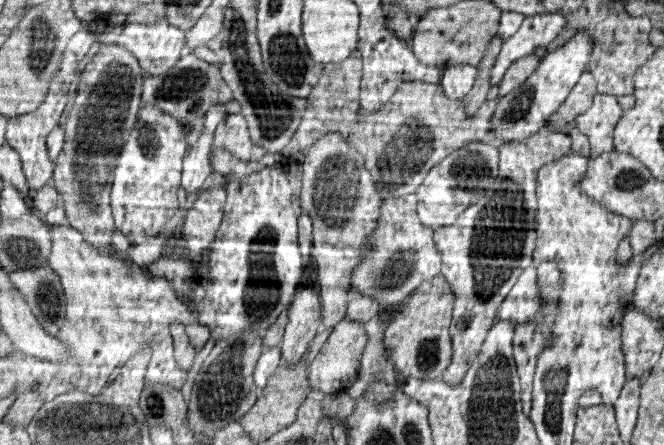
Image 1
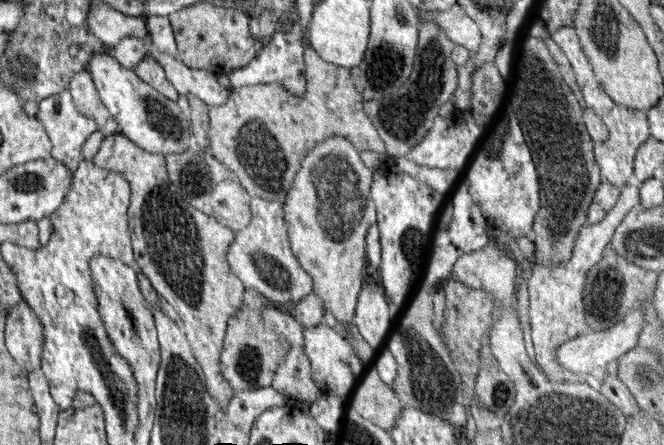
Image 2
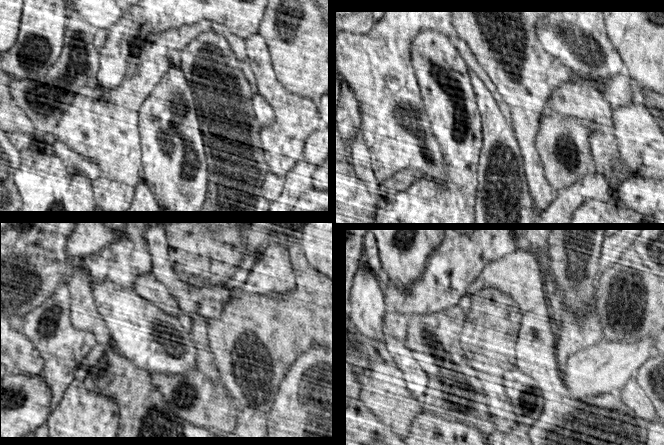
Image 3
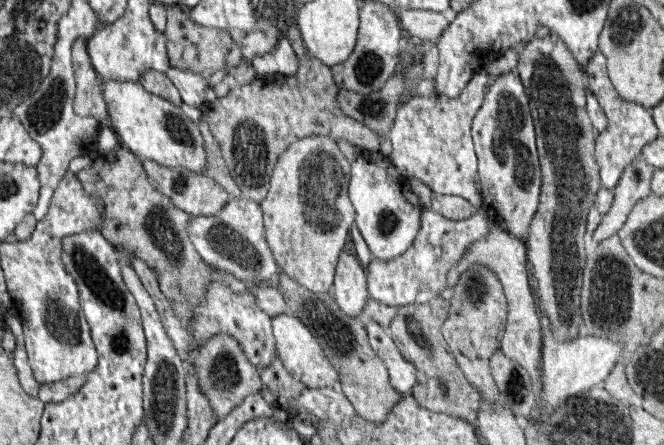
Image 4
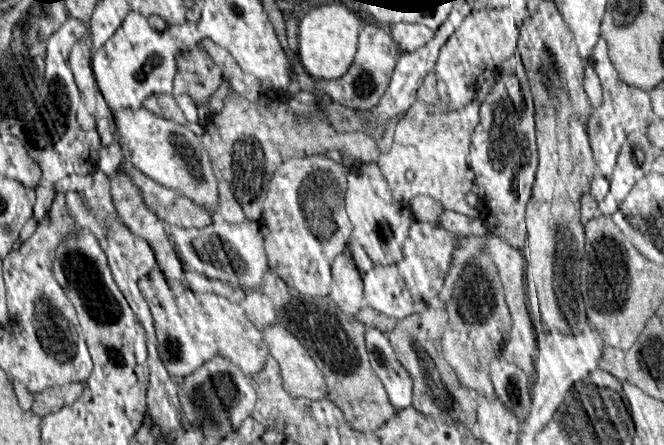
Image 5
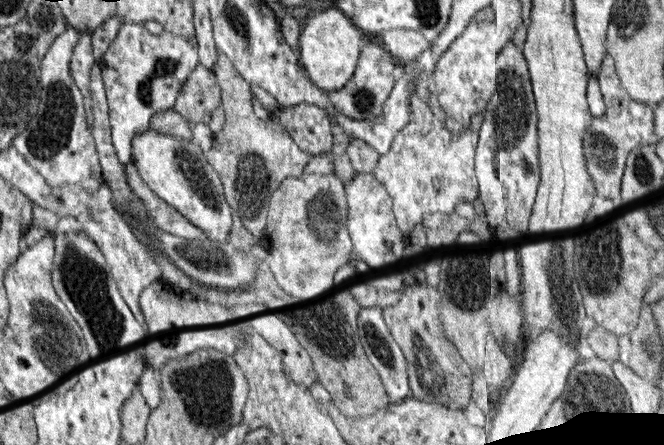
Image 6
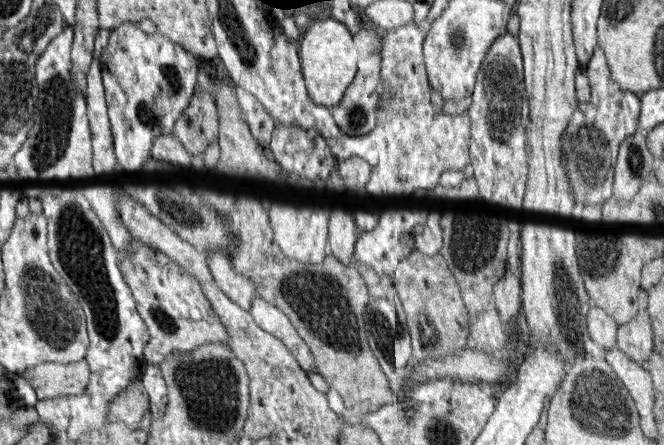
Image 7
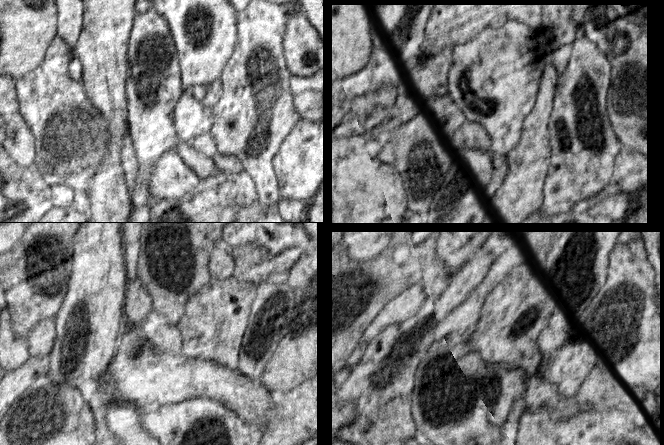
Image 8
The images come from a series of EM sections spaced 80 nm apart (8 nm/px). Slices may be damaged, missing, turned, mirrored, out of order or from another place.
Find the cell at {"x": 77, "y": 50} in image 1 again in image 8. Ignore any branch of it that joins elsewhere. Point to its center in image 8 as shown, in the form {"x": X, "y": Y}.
{"x": 69, "y": 135}

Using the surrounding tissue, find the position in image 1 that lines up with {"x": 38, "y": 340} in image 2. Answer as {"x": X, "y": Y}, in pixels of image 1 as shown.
{"x": 632, "y": 337}

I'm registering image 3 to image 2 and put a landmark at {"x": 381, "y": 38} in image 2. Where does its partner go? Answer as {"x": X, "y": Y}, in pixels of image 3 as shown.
{"x": 33, "y": 21}

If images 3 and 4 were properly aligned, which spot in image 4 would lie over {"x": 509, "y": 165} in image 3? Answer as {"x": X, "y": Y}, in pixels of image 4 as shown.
{"x": 173, "y": 376}

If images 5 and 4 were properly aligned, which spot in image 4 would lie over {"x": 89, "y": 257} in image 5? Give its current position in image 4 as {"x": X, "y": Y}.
{"x": 89, "y": 242}

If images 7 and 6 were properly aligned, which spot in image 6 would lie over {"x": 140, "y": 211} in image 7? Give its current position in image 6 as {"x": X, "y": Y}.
{"x": 141, "y": 246}

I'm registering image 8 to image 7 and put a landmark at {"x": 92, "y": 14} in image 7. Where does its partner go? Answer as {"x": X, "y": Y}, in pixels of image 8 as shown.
{"x": 550, "y": 16}

